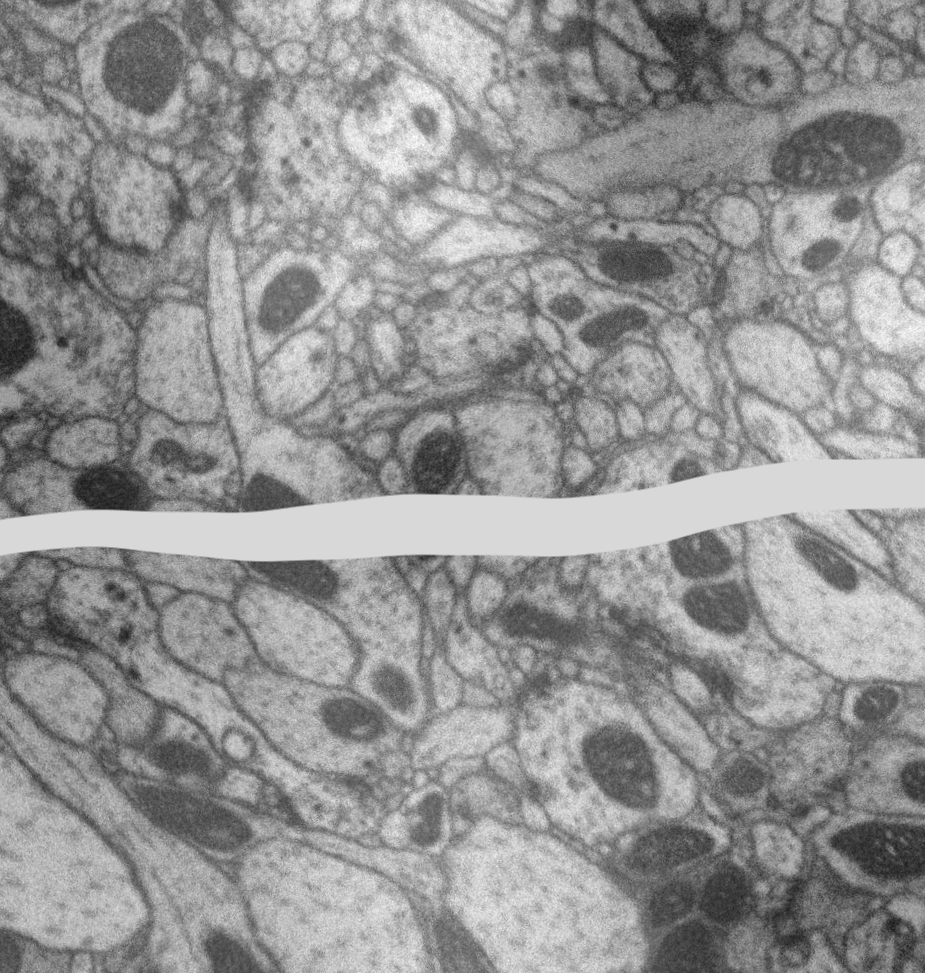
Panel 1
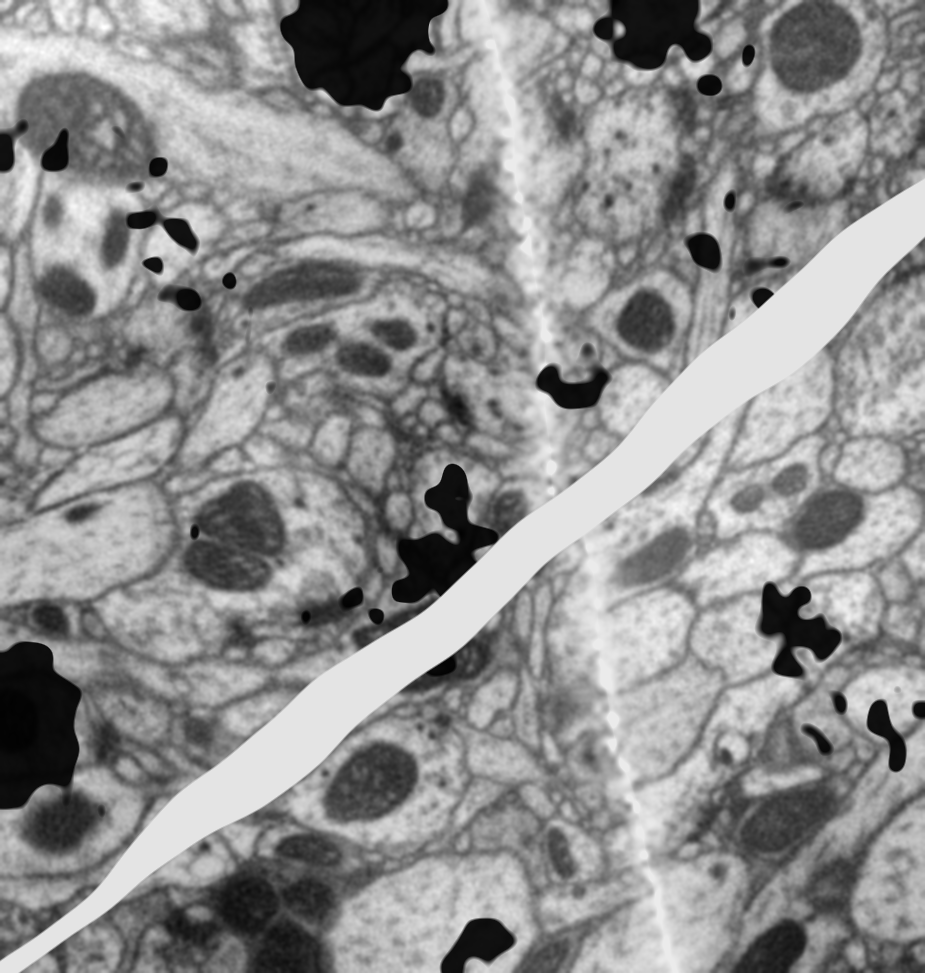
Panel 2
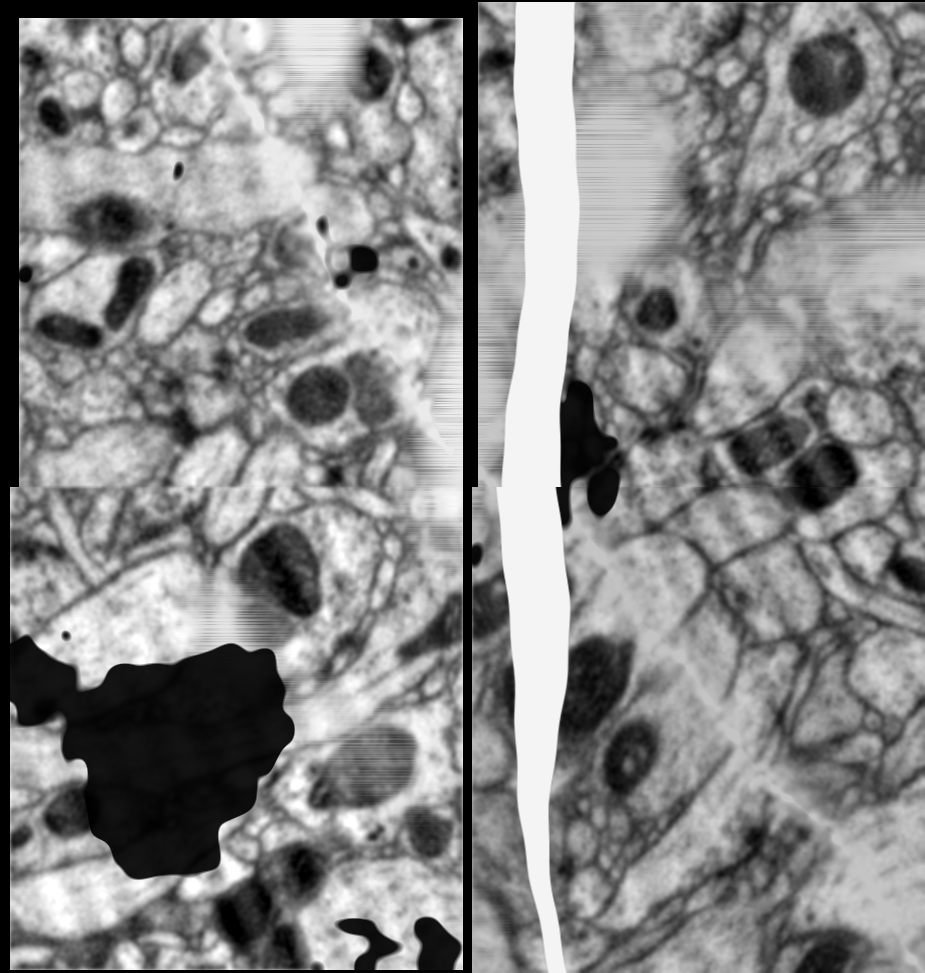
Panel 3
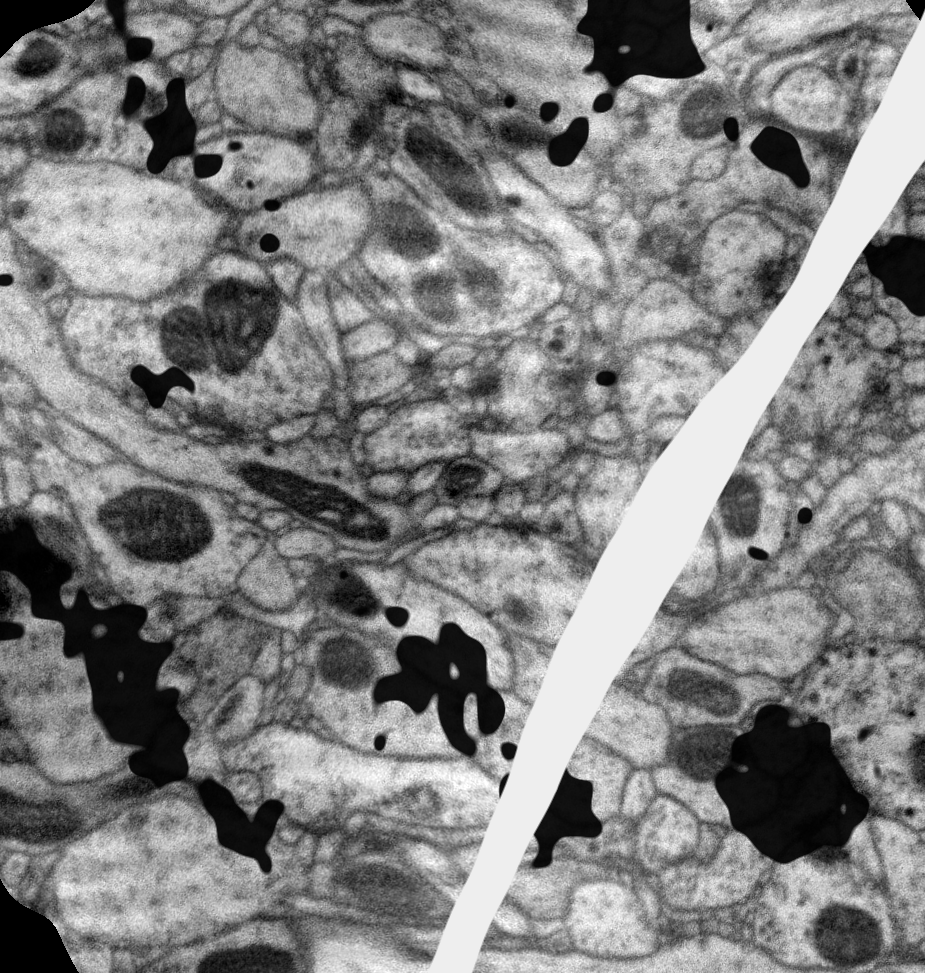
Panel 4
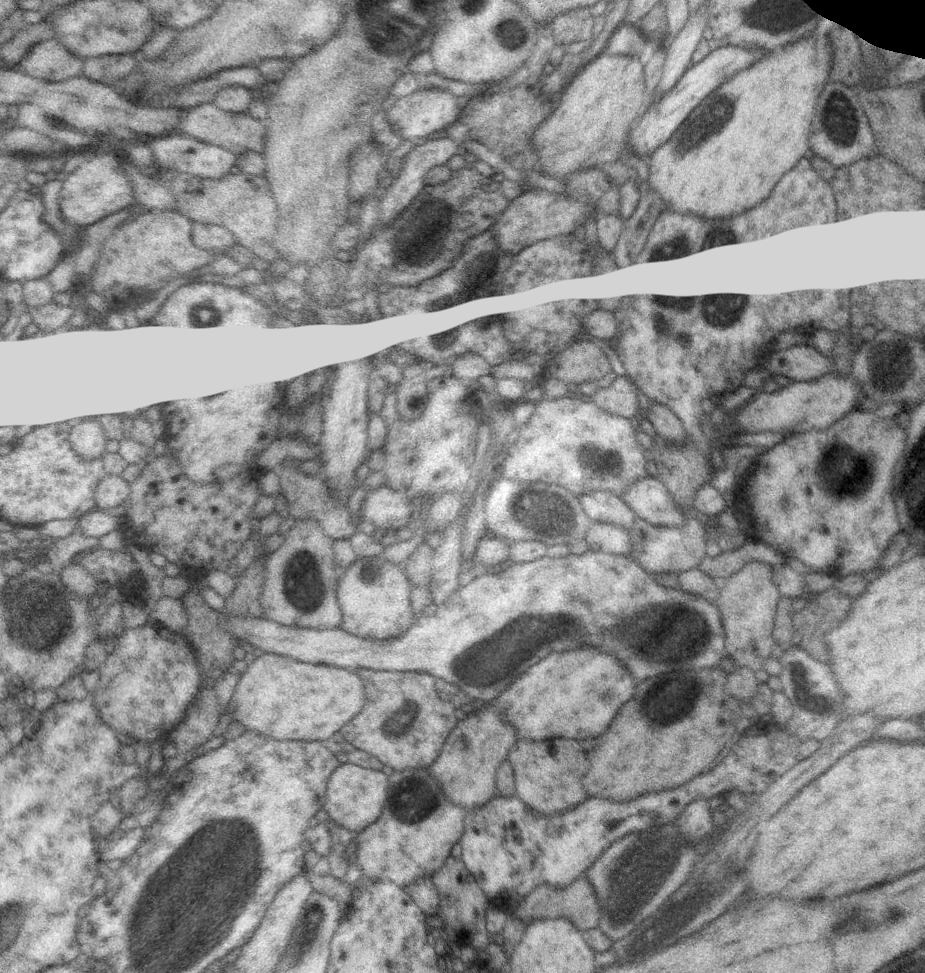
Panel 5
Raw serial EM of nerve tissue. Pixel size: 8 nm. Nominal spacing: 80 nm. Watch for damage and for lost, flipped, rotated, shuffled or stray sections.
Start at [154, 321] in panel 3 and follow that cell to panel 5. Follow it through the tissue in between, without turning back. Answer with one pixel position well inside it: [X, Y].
[416, 115]

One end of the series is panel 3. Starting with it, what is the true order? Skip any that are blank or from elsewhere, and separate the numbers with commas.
3, 4, 2, 1, 5

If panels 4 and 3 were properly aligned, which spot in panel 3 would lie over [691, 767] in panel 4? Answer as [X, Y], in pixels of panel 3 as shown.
[827, 495]

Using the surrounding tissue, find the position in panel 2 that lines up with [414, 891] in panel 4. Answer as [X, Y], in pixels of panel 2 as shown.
[797, 804]

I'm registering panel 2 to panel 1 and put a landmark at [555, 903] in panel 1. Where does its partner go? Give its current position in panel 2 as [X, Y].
[441, 915]

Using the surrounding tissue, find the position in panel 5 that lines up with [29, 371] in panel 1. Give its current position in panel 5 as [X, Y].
[258, 831]

